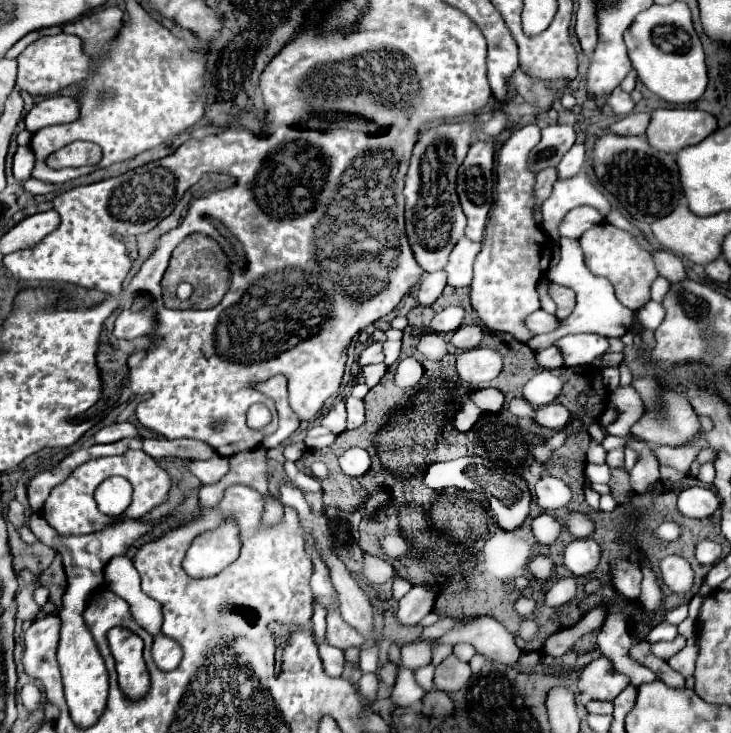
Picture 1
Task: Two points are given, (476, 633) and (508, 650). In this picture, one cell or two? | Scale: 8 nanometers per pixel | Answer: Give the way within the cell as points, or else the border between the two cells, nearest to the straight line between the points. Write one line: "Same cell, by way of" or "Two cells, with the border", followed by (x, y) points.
Same cell, by way of (492, 640)

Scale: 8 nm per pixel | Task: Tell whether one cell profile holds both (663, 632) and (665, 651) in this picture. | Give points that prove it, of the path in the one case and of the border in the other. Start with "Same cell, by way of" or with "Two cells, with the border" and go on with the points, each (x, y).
Two cells, with the border (650, 644), (659, 643), (660, 641), (673, 641), (676, 638), (676, 635), (679, 634)

